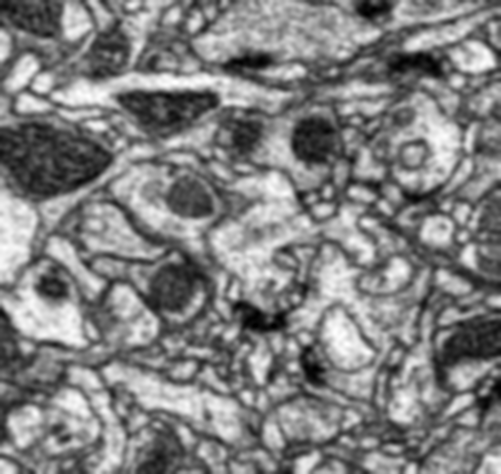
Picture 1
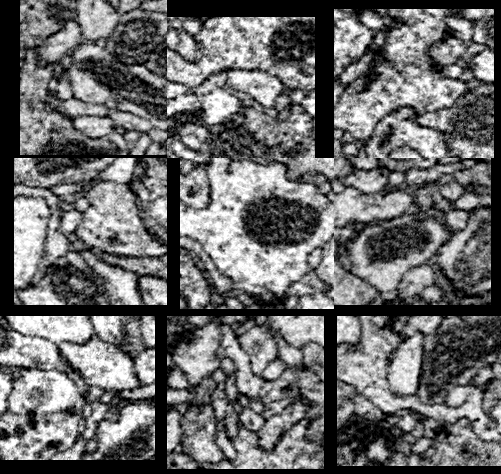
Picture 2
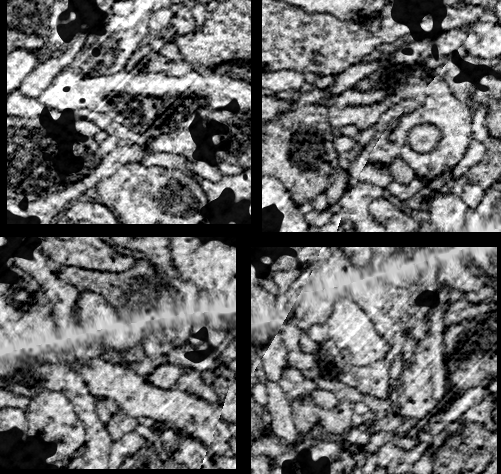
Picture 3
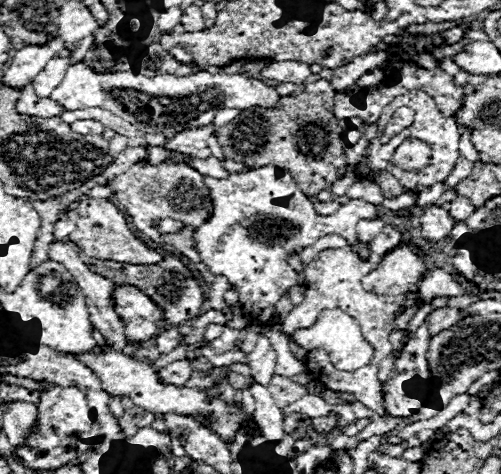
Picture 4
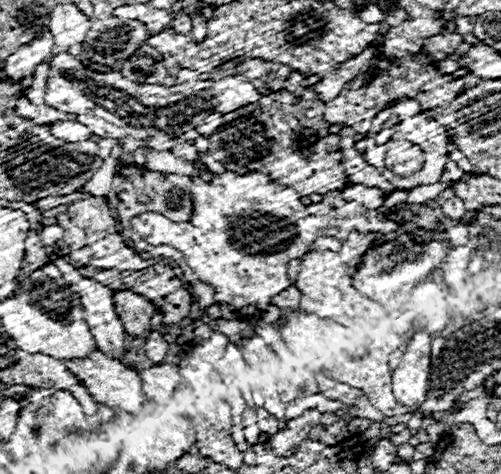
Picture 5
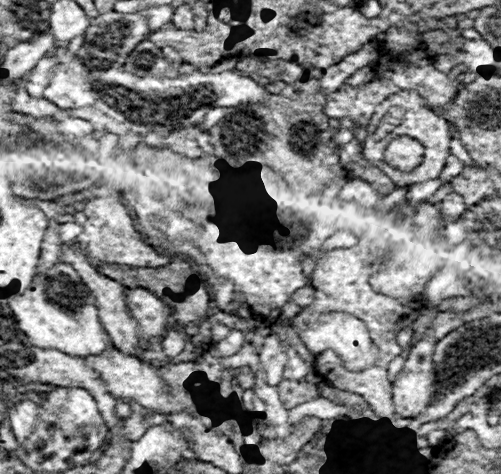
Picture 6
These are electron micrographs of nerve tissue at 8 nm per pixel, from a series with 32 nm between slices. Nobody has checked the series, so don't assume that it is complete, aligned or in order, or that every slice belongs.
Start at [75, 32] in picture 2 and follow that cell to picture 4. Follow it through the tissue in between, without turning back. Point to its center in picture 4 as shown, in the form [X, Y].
[30, 62]

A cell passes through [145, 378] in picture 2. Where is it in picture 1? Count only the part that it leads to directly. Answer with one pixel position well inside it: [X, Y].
[186, 370]

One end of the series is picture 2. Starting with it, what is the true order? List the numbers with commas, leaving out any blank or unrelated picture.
2, 5, 6, 4, 3, 1

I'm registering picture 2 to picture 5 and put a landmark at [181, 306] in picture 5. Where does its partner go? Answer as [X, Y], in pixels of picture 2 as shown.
[202, 294]

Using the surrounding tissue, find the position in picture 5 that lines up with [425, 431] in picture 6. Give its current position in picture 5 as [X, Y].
[425, 425]

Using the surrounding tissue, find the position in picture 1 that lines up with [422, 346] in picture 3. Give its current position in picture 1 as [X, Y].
[410, 351]

